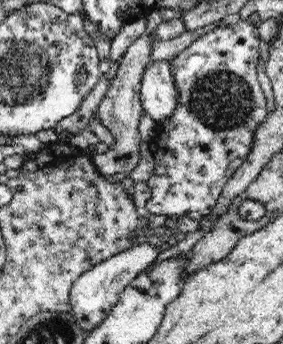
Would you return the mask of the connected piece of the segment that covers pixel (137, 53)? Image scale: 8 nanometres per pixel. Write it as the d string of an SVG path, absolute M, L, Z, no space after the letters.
M147 32L141 37L135 38L133 43L127 48L123 55L117 75L113 79L109 91L97 109L97 118L105 126L113 138L115 138L115 147L113 150L105 152L103 155L93 155L92 165L97 167L99 173L106 175L117 175L117 173L130 173L139 163L140 151L140 119L144 115L140 97L141 83L144 72L150 61L152 43L156 42L158 37L151 36Z

